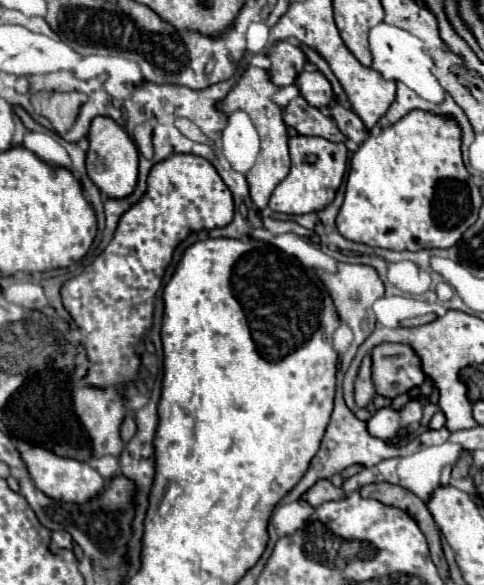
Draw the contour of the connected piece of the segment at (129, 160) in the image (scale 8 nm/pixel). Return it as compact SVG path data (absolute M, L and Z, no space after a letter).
M96 116L88 130L90 148L86 152L86 168L90 180L110 198L124 198L132 194L138 180L138 148L128 132L108 116Z

